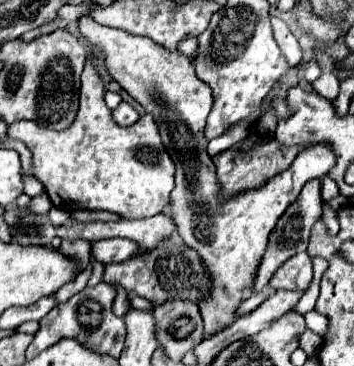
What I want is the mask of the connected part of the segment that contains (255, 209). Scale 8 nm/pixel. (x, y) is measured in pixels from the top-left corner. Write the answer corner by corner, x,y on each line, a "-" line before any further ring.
80,17
78,29
82,37
92,43
96,59
102,59
102,65
112,79
154,117
162,143
176,163
176,187
168,211
184,243
198,251
198,257
206,263
206,273
214,277
214,293
198,307
204,319
204,337
220,333
236,321
244,291
254,287
254,273
258,271
276,221
310,179
320,179
332,169
334,153
328,145
308,147
298,153
284,173
270,179
264,187
240,193
230,201
220,201
216,171
206,153
208,141
204,137
206,117
212,109
212,93
196,77
192,61
180,51
162,49
148,37
136,37
122,29
100,25
92,17

